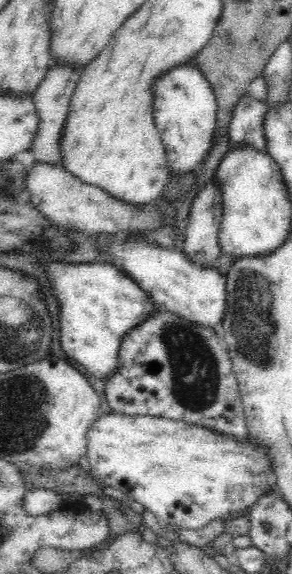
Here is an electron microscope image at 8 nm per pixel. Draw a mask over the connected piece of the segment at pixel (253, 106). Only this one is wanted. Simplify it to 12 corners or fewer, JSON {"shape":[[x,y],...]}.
{"shape":[[238,99],[227,134],[231,145],[264,150],[266,101]]}

